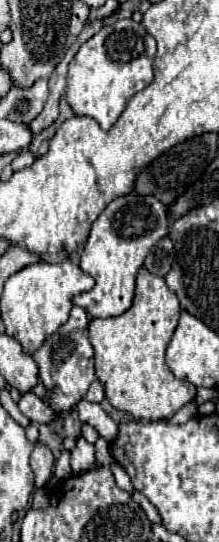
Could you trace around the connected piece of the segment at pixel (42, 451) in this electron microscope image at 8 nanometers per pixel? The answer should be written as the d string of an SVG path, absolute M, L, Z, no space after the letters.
M36 443L32 459L30 459L30 465L32 465L32 471L34 471L36 489L42 489L46 485L46 481L50 479L52 467L54 467L54 457L52 457L50 449L46 445Z

